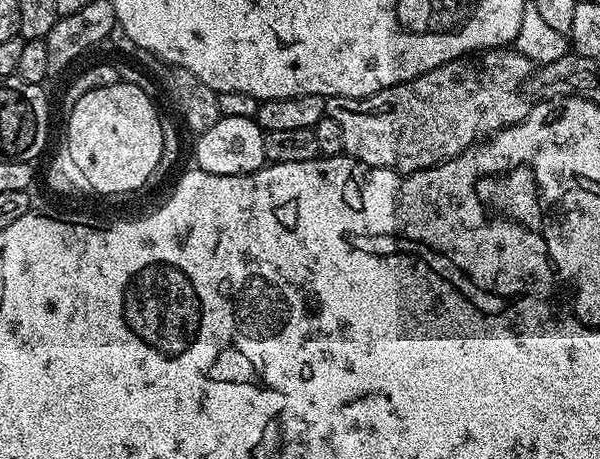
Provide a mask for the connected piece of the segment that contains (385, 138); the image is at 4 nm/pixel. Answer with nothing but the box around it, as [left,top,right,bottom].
[326,47,533,173]

